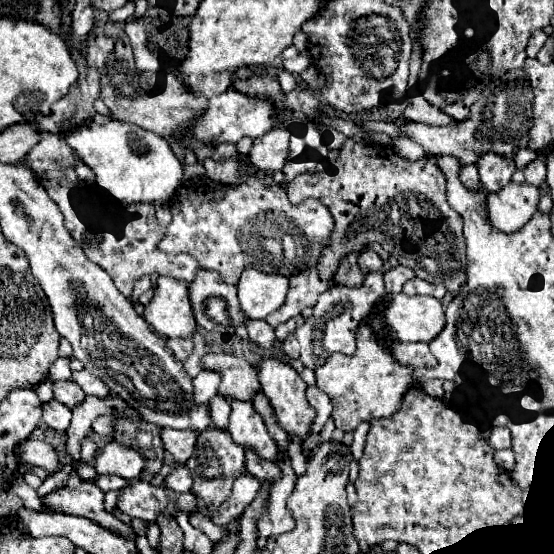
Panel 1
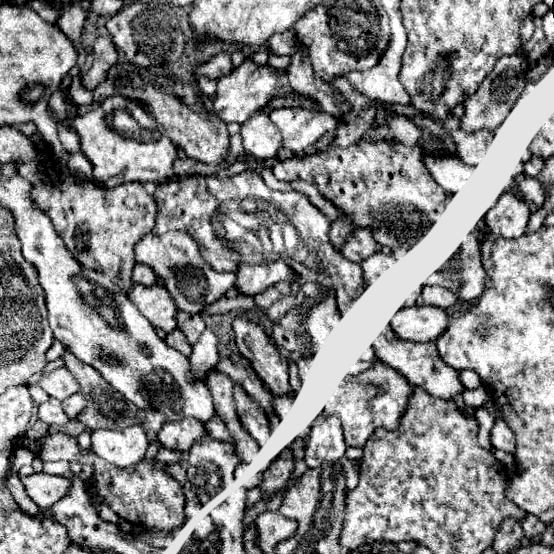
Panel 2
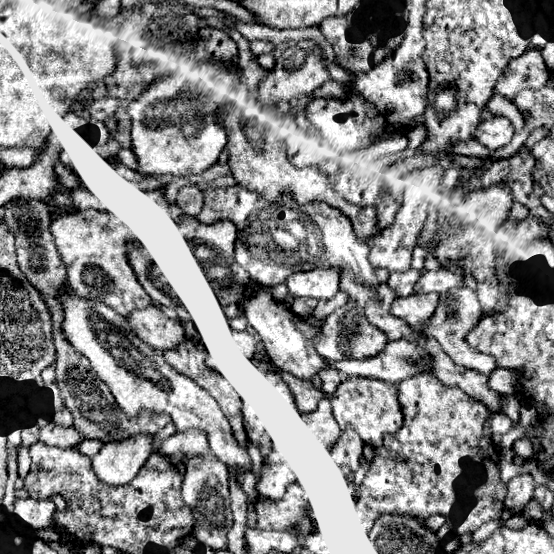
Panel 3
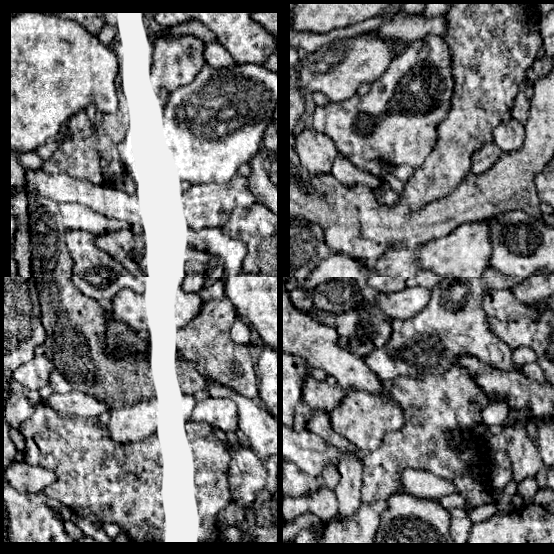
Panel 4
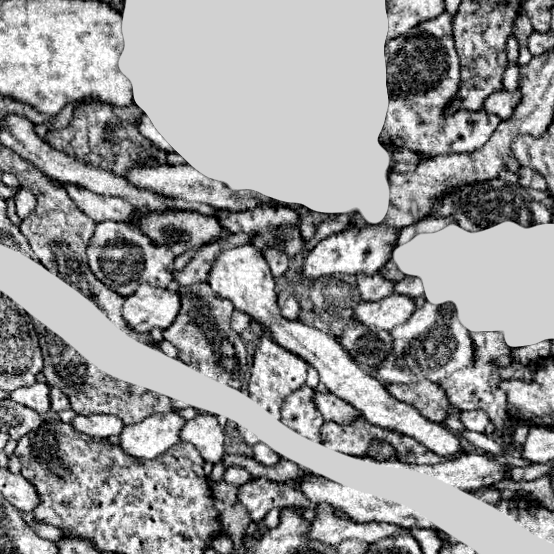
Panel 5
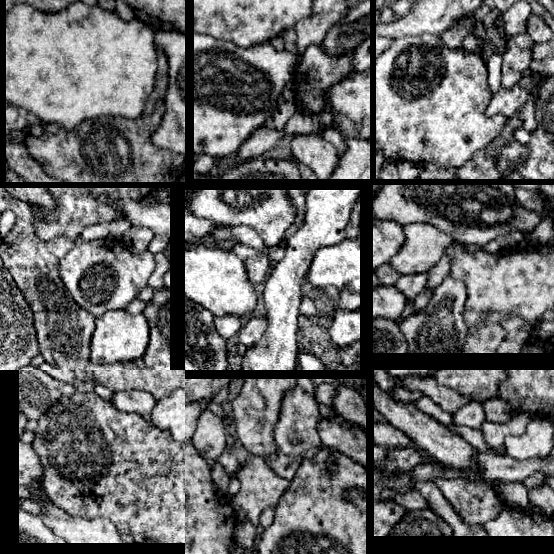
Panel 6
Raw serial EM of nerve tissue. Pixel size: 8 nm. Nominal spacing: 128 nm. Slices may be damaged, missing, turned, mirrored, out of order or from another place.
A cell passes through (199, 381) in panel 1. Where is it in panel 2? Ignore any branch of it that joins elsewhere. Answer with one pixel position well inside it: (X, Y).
(205, 354)

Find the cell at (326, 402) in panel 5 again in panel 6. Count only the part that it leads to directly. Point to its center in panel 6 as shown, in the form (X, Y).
(343, 438)

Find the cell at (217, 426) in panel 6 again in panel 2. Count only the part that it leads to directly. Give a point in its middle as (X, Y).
(175, 436)

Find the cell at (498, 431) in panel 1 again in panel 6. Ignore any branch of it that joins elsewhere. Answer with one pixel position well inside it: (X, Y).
(472, 416)

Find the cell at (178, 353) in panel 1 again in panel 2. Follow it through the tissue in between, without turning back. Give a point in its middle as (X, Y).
(176, 340)

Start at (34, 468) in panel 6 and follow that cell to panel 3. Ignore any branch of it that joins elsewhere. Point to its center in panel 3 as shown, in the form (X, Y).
(39, 515)

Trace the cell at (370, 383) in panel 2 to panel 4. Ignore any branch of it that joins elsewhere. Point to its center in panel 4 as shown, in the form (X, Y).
(362, 419)

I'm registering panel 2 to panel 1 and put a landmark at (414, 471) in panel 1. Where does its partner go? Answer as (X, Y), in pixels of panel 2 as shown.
(422, 478)

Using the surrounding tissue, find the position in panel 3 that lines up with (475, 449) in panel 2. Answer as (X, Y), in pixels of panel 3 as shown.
(481, 436)

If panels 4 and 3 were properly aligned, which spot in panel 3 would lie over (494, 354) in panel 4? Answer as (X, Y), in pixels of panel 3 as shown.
(490, 364)

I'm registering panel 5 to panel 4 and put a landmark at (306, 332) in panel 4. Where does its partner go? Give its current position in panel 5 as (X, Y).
(298, 335)

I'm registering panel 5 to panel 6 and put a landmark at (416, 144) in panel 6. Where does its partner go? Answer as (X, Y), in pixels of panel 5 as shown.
(419, 133)

